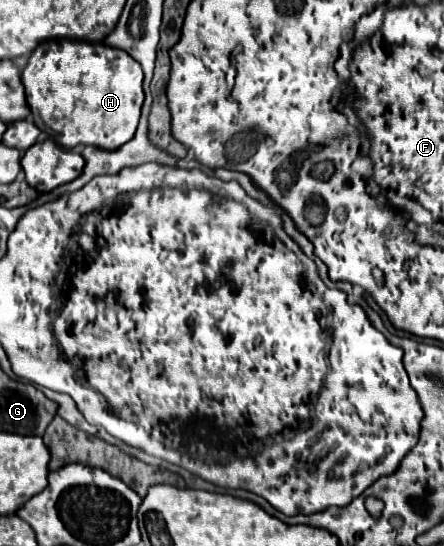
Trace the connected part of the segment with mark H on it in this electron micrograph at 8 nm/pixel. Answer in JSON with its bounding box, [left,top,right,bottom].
[21,39,143,149]

